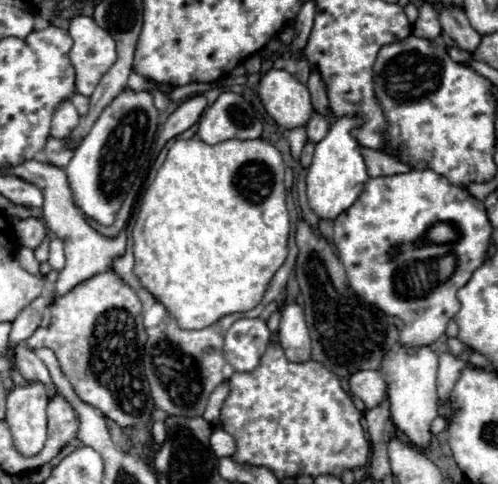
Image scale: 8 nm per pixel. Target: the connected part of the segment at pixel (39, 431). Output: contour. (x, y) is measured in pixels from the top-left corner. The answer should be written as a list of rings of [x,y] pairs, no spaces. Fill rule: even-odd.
[[[26,382],[24,386],[14,384],[14,388],[8,394],[6,420],[12,430],[14,446],[24,456],[34,456],[44,448],[44,442],[46,442],[46,404],[48,404],[48,392],[42,382]]]

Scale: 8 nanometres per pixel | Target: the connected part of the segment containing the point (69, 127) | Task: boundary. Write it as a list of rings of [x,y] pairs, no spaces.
[[[62,100],[54,112],[52,118],[52,136],[56,138],[68,138],[70,132],[78,126],[78,112],[70,100]]]

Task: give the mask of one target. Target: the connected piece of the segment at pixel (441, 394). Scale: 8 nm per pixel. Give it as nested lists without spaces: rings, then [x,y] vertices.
[[[442,352],[438,356],[438,398],[442,404],[446,404],[450,400],[450,392],[456,384],[456,380],[460,378],[460,372],[464,370],[466,362],[450,352]]]

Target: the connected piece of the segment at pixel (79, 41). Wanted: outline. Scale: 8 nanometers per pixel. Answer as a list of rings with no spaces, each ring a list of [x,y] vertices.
[[[74,16],[68,34],[74,42],[68,56],[76,70],[76,92],[90,96],[114,64],[116,44],[90,16]]]

